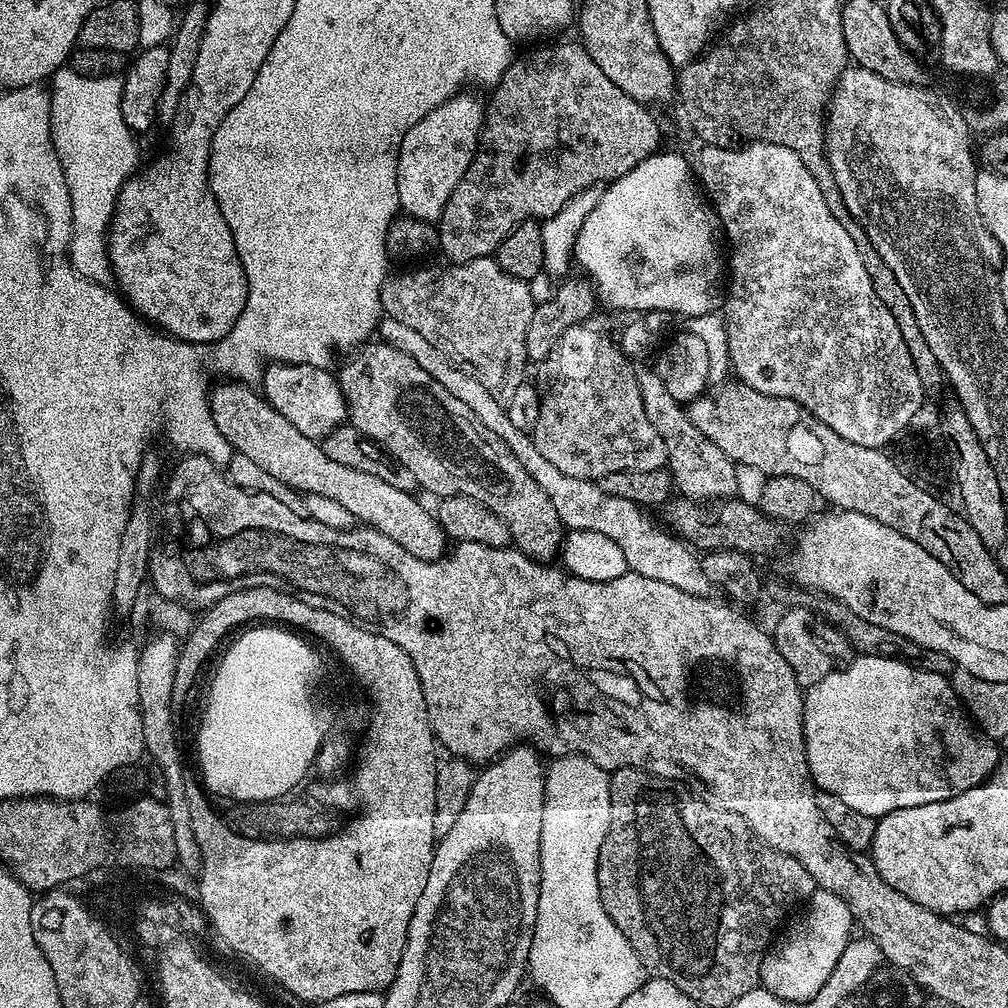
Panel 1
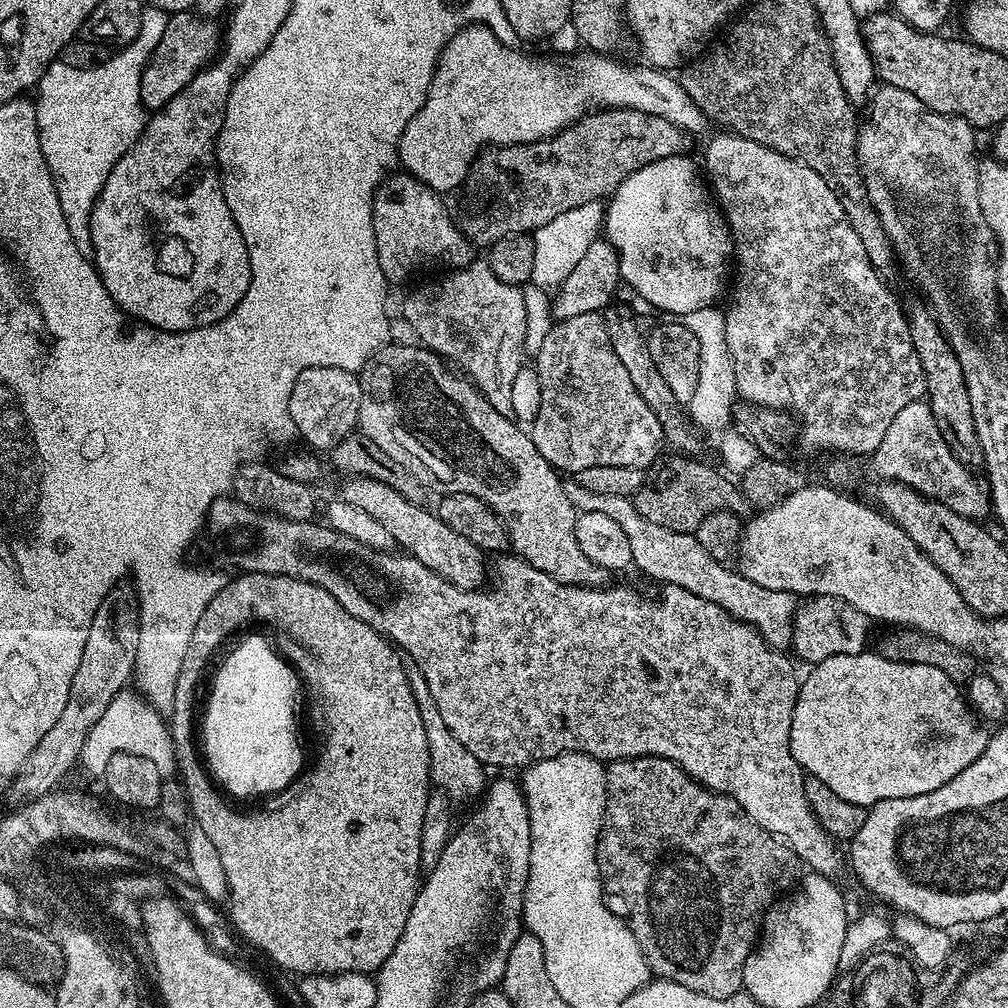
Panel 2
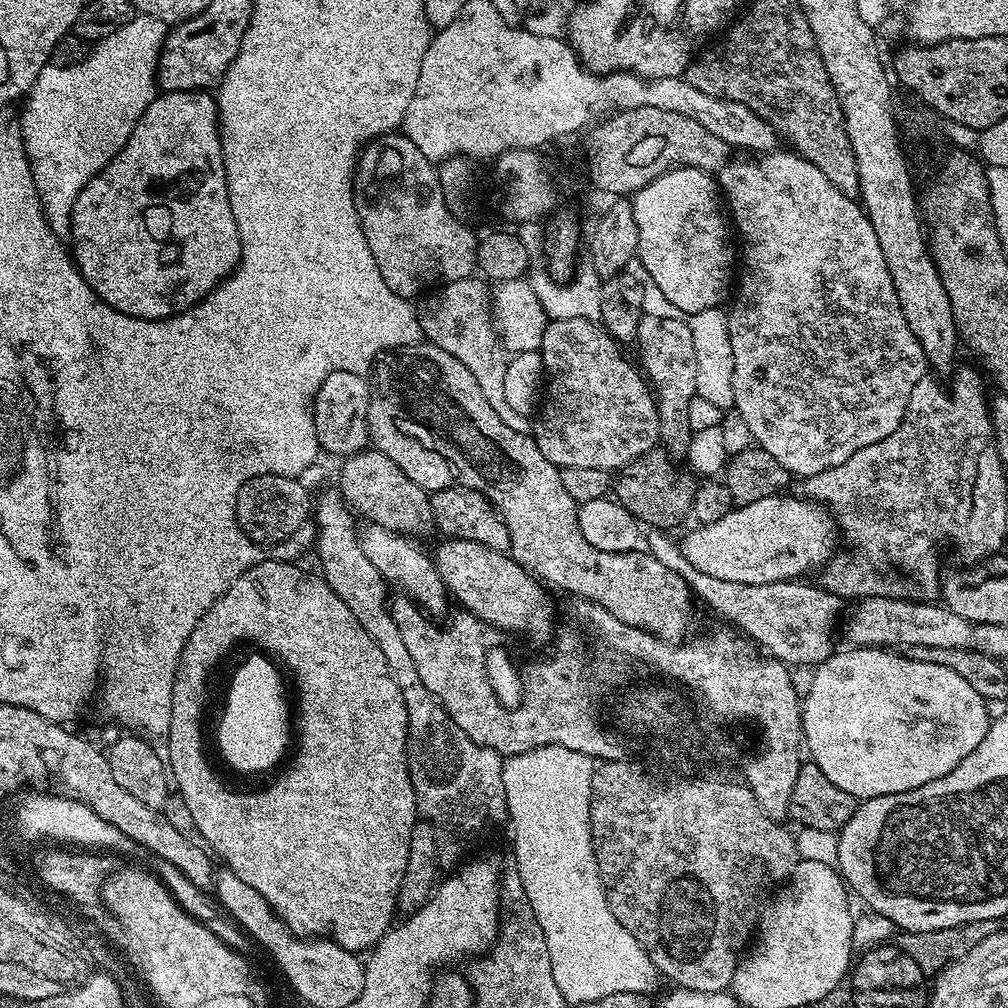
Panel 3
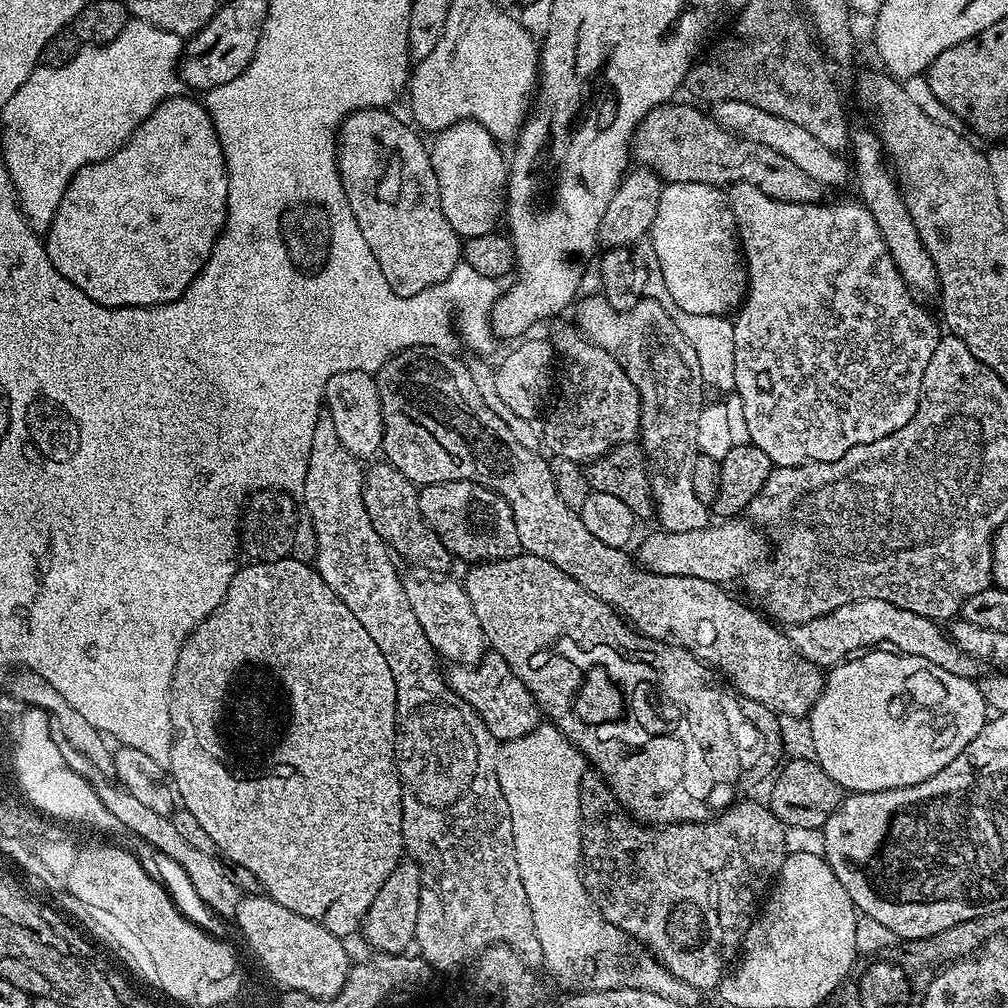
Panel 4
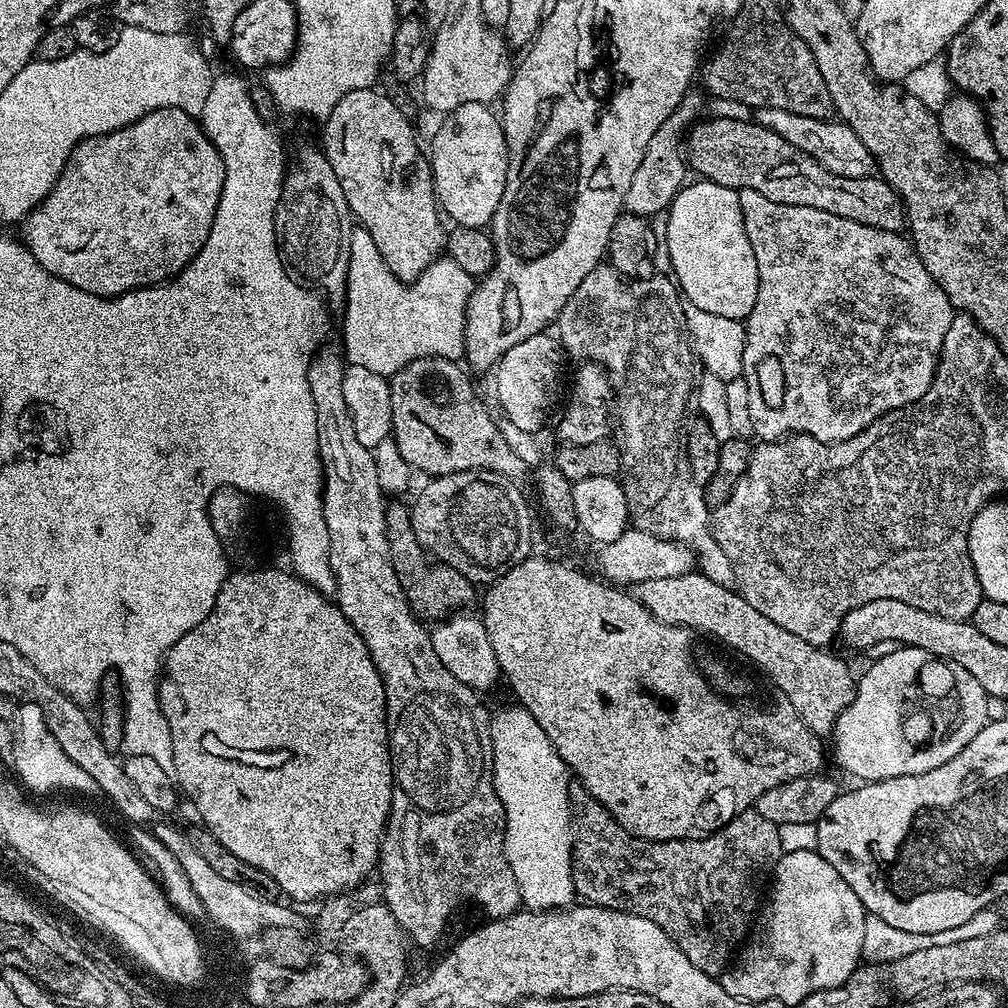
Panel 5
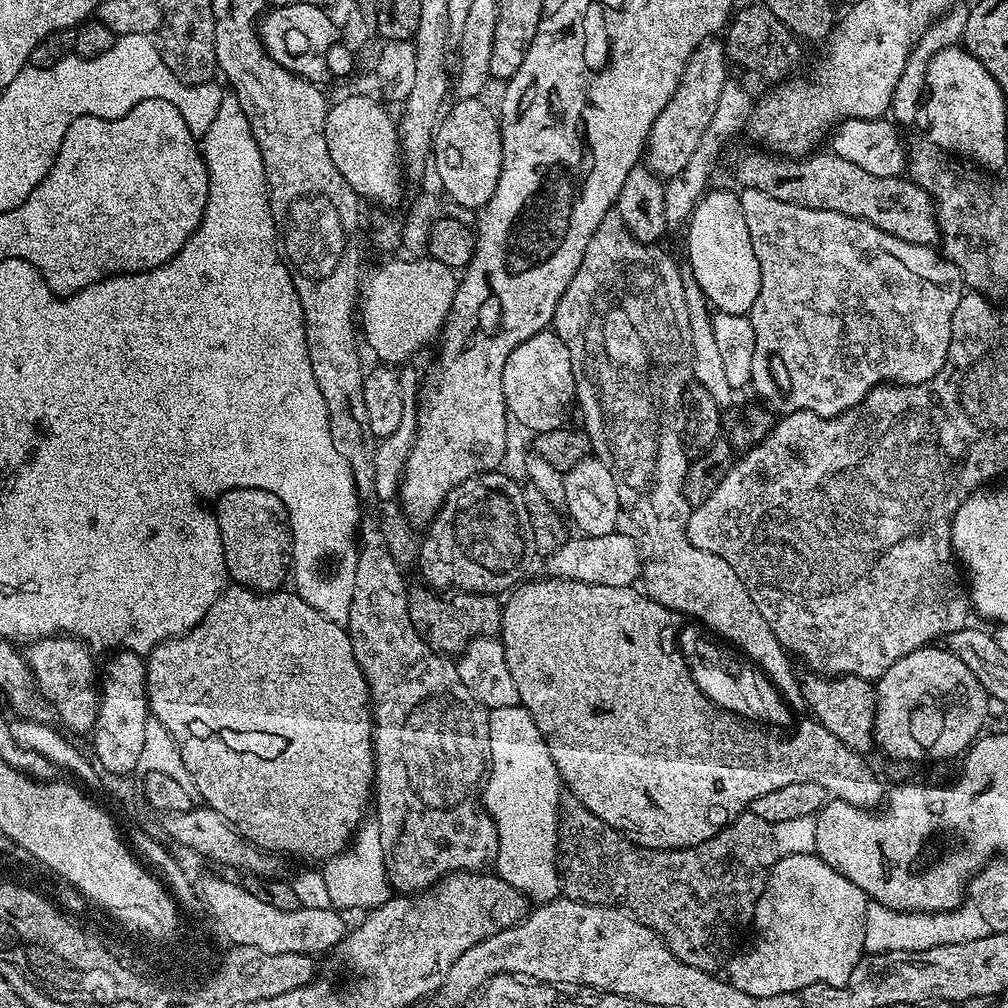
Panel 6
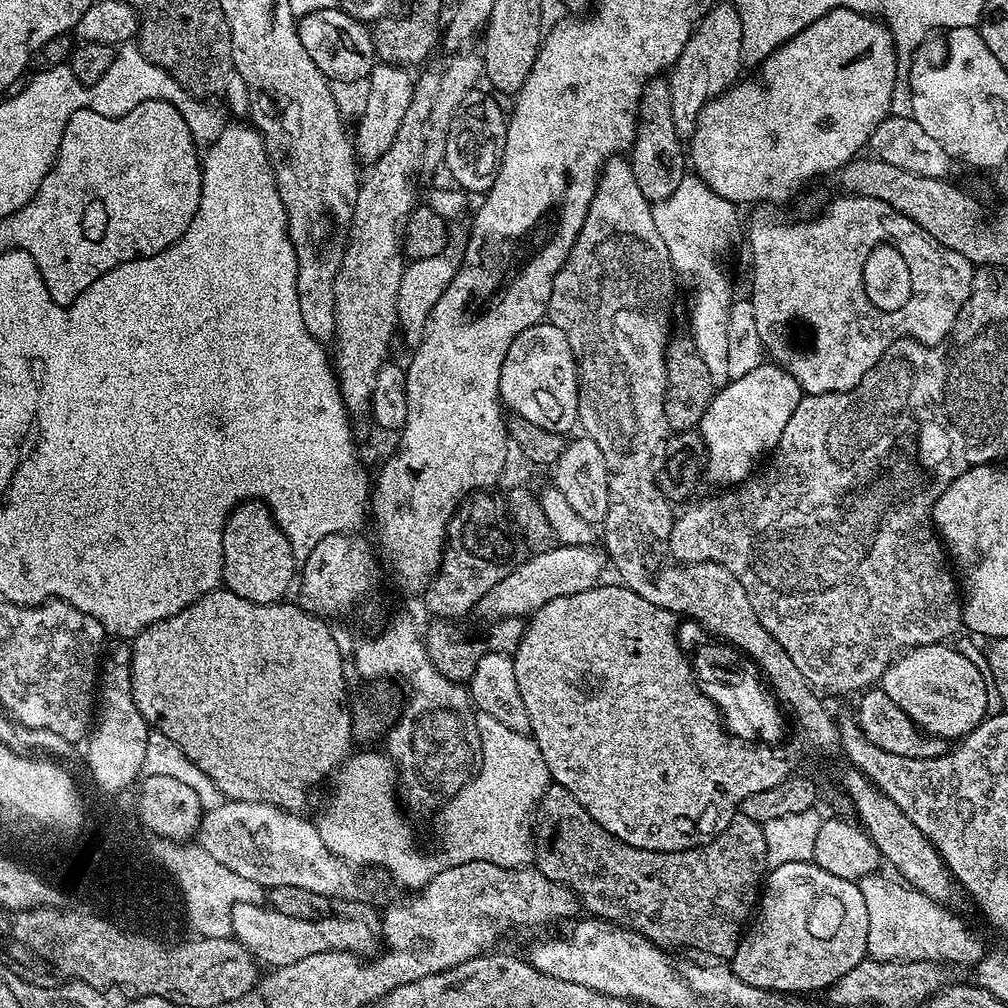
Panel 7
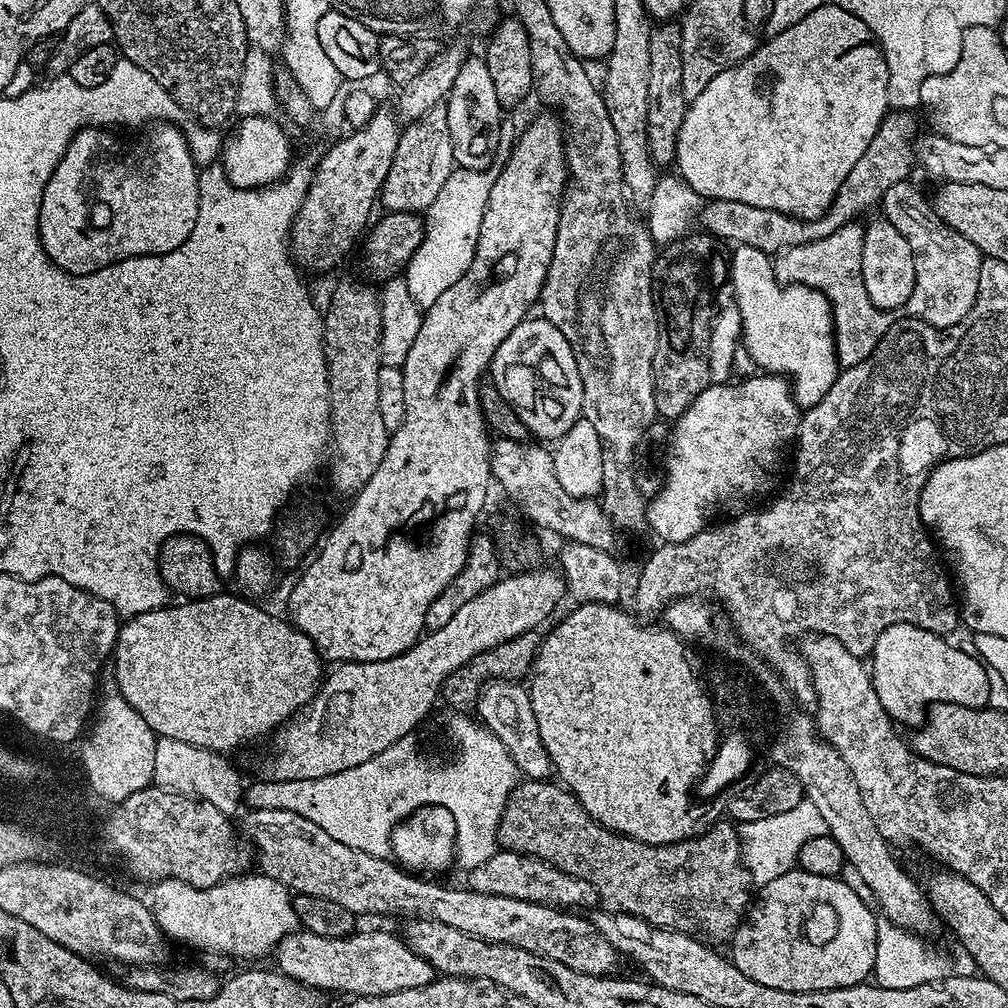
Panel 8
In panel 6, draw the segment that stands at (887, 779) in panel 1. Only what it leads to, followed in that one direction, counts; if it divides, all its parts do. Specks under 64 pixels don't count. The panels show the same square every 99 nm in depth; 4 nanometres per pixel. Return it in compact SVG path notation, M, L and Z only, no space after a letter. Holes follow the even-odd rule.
M940 646L919 648L906 654L906 658L894 662L894 666L890 666L890 670L886 670L886 674L875 681L874 740L878 748L896 760L946 760L950 756L959 757L981 735L980 727L988 716L990 697L978 678L966 670L966 665L954 653L936 647Z

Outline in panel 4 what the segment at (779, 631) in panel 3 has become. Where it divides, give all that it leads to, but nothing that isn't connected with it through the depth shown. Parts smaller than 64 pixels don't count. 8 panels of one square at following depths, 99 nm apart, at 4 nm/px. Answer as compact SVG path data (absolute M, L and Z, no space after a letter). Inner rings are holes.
M862 598L846 602L838 606L838 610L827 612L826 615L814 618L810 622L789 627L787 634L804 657L813 660L825 670L831 669L861 650L888 645L908 656L926 658L926 662L934 662L934 666L942 666L942 670L950 670L950 674L979 677L982 672L981 661L963 652L952 641L951 635L940 628L943 627L937 621L916 614L914 610L906 610L894 602L886 602L882 598Z

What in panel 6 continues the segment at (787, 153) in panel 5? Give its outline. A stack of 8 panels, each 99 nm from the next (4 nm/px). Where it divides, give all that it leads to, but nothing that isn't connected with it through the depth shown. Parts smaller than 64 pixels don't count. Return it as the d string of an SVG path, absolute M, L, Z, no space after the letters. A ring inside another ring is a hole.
M828 150L800 155L756 151L760 152L744 152L736 160L736 180L740 186L762 190L762 194L770 194L770 198L778 198L778 202L830 210L862 220L911 244L932 246L937 243L936 206L932 203L932 196L910 178L878 178L878 174L870 174L854 166L854 162L846 162L846 158L833 156Z

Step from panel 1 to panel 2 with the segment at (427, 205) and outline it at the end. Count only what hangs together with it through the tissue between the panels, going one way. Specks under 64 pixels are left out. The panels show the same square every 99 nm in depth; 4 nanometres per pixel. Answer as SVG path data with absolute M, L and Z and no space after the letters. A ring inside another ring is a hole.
M469 23L453 34L436 63L426 102L422 102L418 114L410 118L406 130L402 130L400 135L398 160L404 163L403 171L407 175L437 194L452 192L455 188L457 191L485 146L533 144L539 140L548 140L588 113L606 108L642 110L642 114L654 114L658 118L666 118L666 122L674 122L674 126L681 128L685 134L692 135L693 132L700 136L710 128L706 114L694 106L694 98L686 94L679 79L671 71L651 66L635 68L632 64L619 64L616 58L608 54L577 55L573 64L555 64L552 60L539 60L536 56L527 56L516 50L515 47L503 44L482 24Z

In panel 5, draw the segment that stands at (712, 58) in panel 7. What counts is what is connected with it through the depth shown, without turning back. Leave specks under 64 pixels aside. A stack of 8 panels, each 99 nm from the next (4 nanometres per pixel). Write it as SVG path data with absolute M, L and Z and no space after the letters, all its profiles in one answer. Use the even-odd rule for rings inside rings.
M696 90L689 91L674 110L674 114L670 114L670 118L666 118L666 122L662 122L662 126L658 126L654 138L650 138L642 162L638 162L638 170L634 170L634 178L630 178L630 190L626 190L625 213L652 218L657 212L665 211L680 189L685 187L686 156L682 151L682 141L685 139L688 129L697 123L698 117L701 115L701 113L699 114L700 107L703 106L705 100L705 97L699 91L697 92Z

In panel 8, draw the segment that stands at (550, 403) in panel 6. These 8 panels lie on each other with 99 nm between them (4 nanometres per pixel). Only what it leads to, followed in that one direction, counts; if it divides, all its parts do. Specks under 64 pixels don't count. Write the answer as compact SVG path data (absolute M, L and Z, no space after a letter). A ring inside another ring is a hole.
M525 318L510 330L510 338L506 338L495 351L489 373L499 393L515 408L529 433L538 436L537 439L552 442L560 439L576 420L581 419L584 391L577 360L566 334L549 320L532 319Z

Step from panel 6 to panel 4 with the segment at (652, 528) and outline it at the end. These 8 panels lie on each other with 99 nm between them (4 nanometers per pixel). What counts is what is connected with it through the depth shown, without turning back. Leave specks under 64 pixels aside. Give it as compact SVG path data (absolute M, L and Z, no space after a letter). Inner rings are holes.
M603 294L582 300L575 305L576 327L626 370L626 378L634 382L640 395L638 443L648 461L648 481L652 487L654 516L660 519L659 527L664 530L709 527L709 505L698 502L690 478L698 455L696 423L706 400L706 387L694 347L653 298L642 298L625 312L619 312Z

